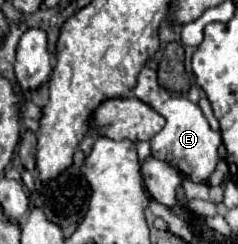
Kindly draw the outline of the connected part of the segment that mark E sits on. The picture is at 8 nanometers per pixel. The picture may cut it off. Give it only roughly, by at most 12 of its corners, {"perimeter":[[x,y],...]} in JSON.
{"perimeter":[[142,67],[132,95],[166,119],[156,159],[200,185],[220,159],[202,109]]}

